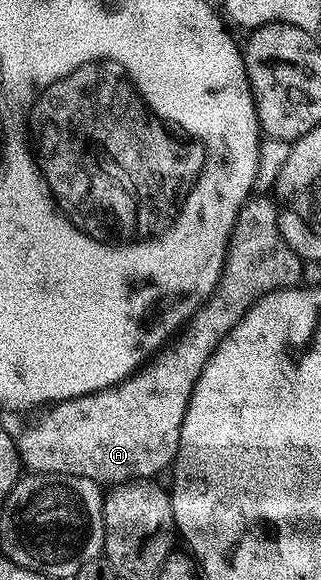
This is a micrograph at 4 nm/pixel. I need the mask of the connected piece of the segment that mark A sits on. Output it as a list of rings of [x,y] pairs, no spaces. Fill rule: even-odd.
[[[252,196],[247,199],[247,202],[239,210],[239,215],[235,221],[235,226],[231,229],[231,236],[227,239],[226,254],[223,257],[222,270],[218,275],[218,282],[214,286],[214,290],[202,306],[187,319],[185,325],[152,357],[150,360],[143,363],[135,373],[130,374],[118,386],[110,386],[104,390],[98,390],[92,394],[85,396],[77,396],[70,398],[64,402],[56,402],[46,411],[40,422],[32,424],[28,430],[23,430],[17,437],[17,458],[20,463],[23,462],[28,467],[28,471],[37,474],[68,474],[69,476],[77,476],[78,478],[88,478],[94,482],[102,484],[104,487],[110,488],[121,482],[134,482],[136,480],[151,480],[159,474],[163,469],[170,467],[174,463],[177,452],[179,451],[179,441],[181,440],[181,424],[185,420],[185,408],[189,408],[189,396],[193,392],[193,388],[197,384],[197,376],[201,376],[201,372],[205,368],[205,364],[209,360],[211,353],[217,348],[217,344],[221,344],[221,340],[227,333],[232,330],[241,320],[241,316],[245,316],[245,312],[255,303],[258,298],[265,296],[274,290],[288,289],[300,281],[299,278],[303,274],[304,263],[301,261],[298,254],[295,254],[289,248],[289,244],[281,236],[279,231],[279,210],[276,203],[270,202],[267,196]]]

